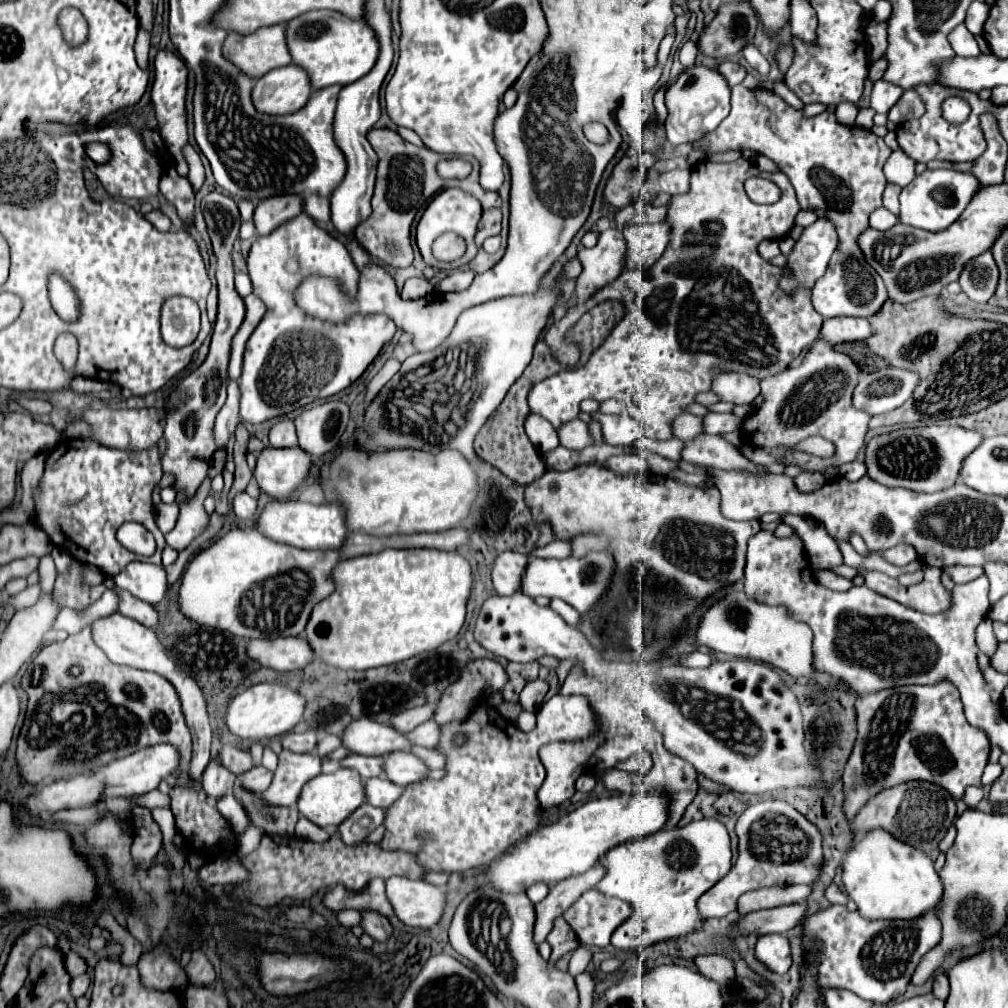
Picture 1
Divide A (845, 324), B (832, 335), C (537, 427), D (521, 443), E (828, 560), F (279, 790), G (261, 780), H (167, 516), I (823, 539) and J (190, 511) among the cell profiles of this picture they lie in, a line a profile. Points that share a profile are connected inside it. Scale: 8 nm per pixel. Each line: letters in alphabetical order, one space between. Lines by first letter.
A B
C
D
E I
F
G
H
J

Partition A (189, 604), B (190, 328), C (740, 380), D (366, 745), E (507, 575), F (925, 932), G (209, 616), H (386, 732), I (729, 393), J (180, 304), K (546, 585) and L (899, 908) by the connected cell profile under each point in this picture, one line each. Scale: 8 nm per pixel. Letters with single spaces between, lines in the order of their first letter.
A G
B J
C I
D H
E
F
K
L

